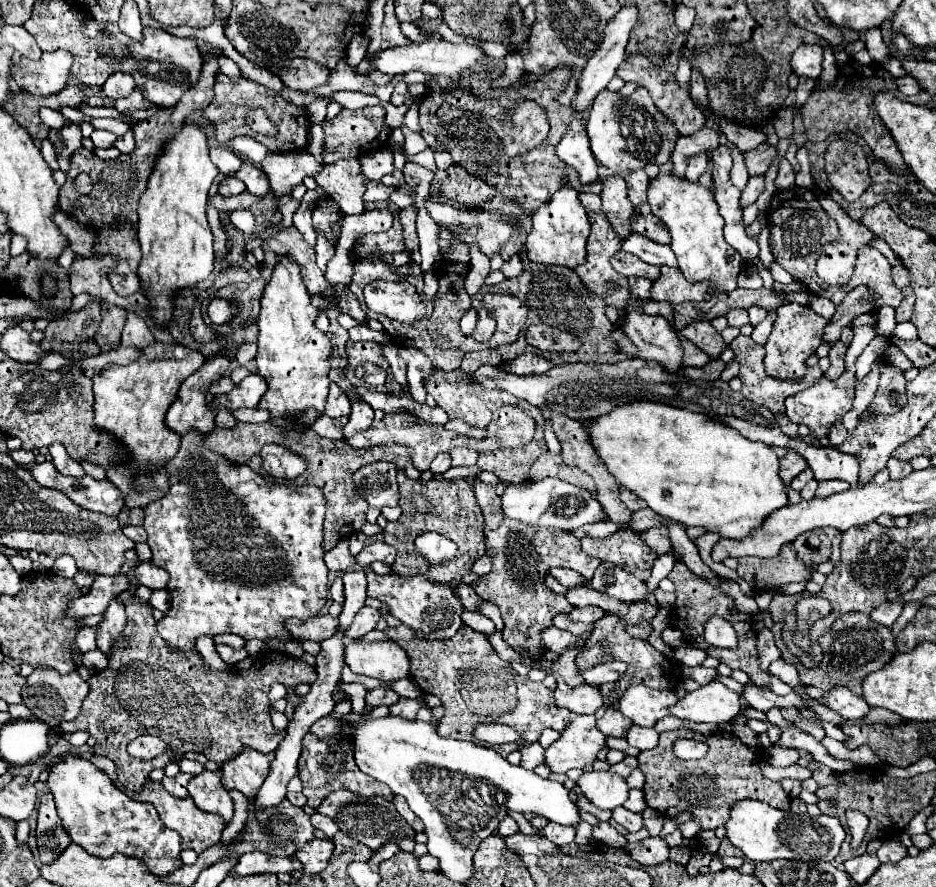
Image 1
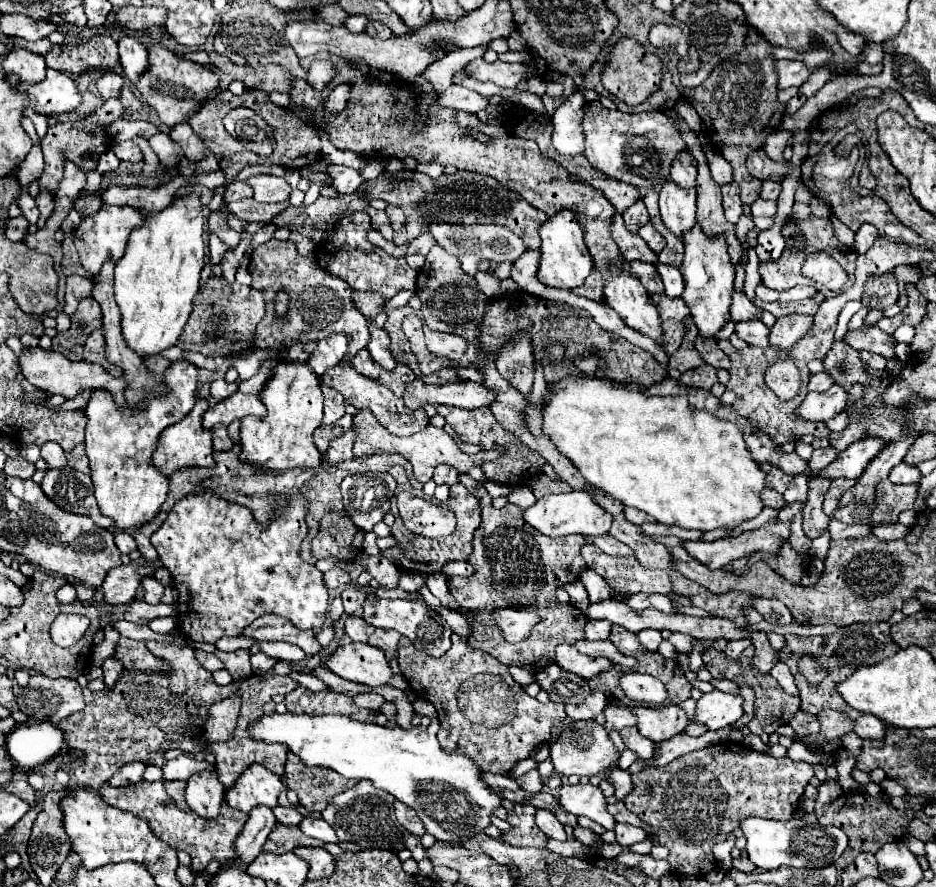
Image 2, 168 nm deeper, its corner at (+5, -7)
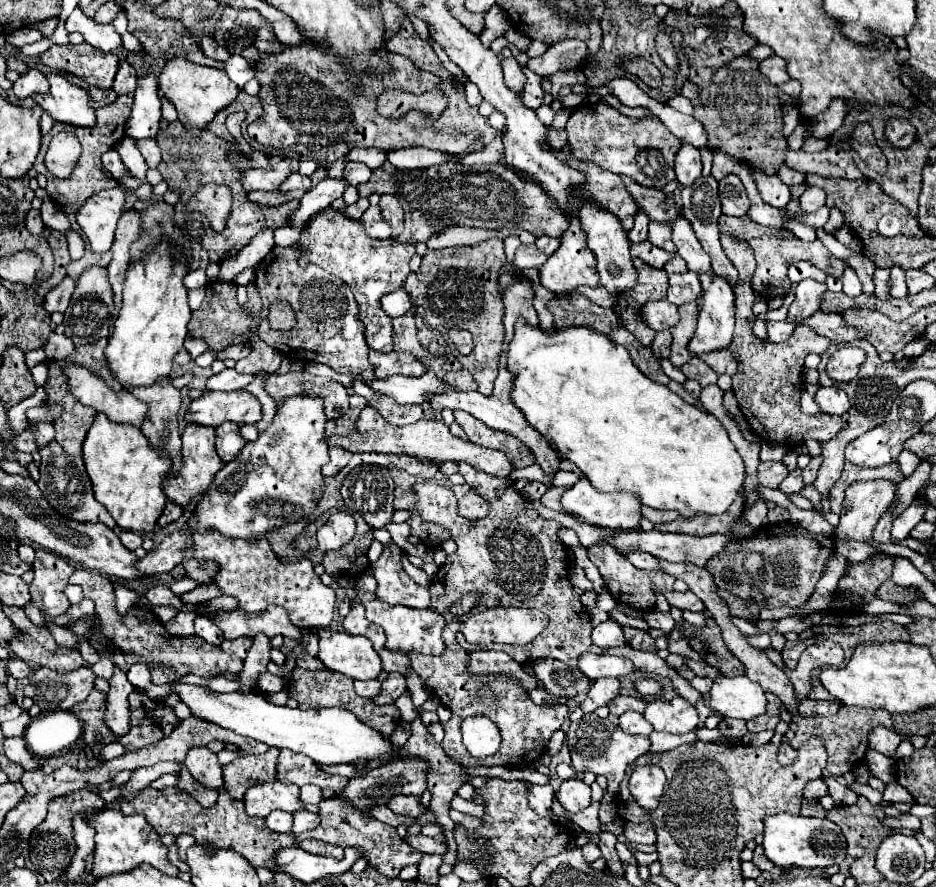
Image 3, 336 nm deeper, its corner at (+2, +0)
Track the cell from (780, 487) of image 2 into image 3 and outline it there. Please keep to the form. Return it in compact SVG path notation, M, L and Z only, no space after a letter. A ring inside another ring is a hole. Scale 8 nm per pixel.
M761 462L759 470L757 470L757 478L763 486L767 488L777 488L785 476L787 476L787 468L783 462Z

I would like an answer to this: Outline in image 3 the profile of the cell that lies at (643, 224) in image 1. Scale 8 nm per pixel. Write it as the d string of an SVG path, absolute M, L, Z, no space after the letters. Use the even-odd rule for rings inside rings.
M649 222L649 242L667 252L675 252L675 244L671 240L671 226Z

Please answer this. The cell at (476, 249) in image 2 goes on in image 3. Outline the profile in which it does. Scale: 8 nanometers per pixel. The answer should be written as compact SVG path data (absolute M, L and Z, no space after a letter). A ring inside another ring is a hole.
M519 246L515 254L515 266L517 270L523 268L541 268L547 262L547 254L541 252L537 246Z

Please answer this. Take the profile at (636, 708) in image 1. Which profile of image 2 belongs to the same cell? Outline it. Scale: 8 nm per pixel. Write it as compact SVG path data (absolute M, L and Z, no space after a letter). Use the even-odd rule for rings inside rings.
M678 705L662 707L632 707L632 713L638 719L638 731L654 743L666 741L676 733L682 733L690 723L686 713Z

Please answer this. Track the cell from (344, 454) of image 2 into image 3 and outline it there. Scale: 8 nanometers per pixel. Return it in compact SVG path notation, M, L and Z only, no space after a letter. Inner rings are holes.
M329 448L329 464L321 468L323 476L335 476L337 472L341 472L349 460L351 460L351 452L345 452L343 448Z

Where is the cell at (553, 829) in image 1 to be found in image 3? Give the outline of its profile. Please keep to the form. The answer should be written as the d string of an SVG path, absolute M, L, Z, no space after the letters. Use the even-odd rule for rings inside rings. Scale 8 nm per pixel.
M529 784L529 796L527 796L527 800L529 800L529 806L531 806L537 814L549 816L547 810L551 808L553 798L555 798L555 792L553 792L553 788L551 788L549 784L547 784L547 786Z

